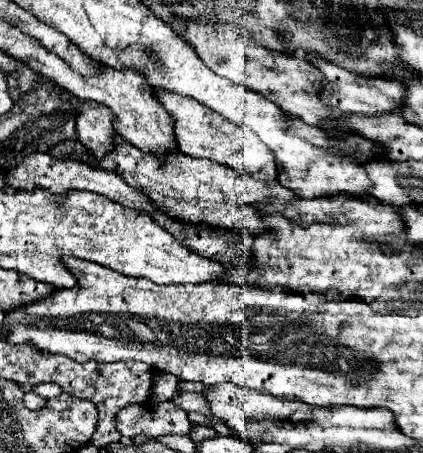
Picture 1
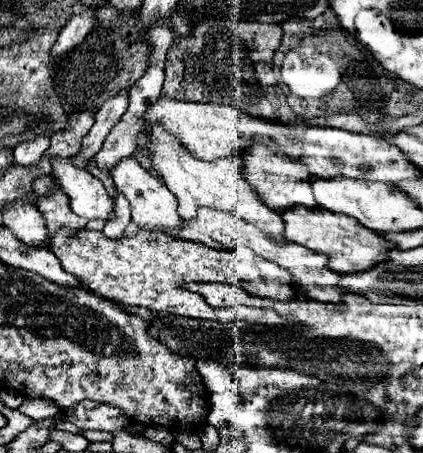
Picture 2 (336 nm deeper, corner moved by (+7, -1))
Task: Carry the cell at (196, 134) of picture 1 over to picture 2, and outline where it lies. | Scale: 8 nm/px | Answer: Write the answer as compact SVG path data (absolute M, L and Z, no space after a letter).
M263 144L253 146L247 154L241 156L241 164L245 164L245 180L265 198L265 204L277 212L293 208L293 206L305 206L305 208L319 208L313 192L311 192L311 174L305 168L305 164L297 160L289 160L281 154L271 154Z

